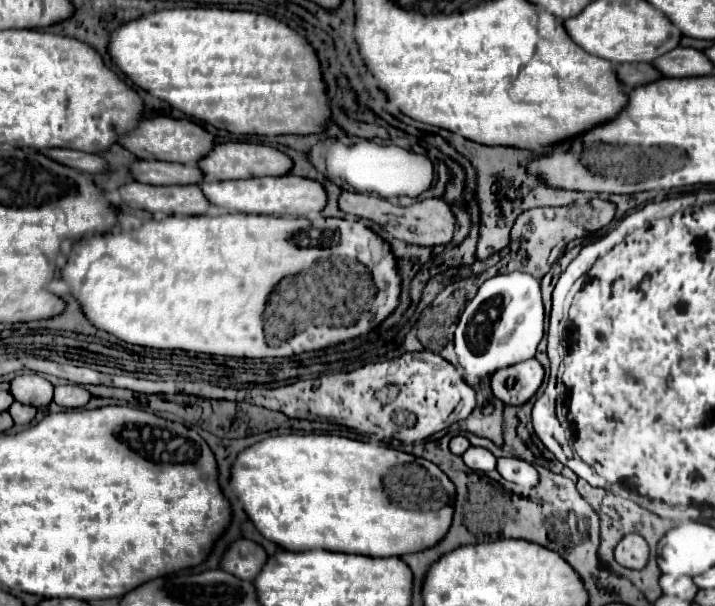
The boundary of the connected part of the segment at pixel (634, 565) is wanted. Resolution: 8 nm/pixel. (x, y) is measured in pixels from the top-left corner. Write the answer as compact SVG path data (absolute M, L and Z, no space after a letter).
M630 533L616 545L614 555L616 561L628 569L644 569L648 563L650 547L644 537L640 537L638 533Z

